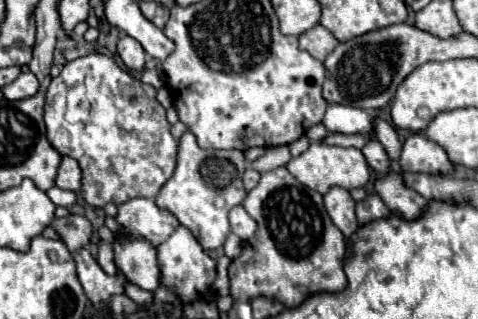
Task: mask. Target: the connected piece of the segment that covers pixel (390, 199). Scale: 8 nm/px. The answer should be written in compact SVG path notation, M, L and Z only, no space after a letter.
M388 171L374 181L374 191L382 197L390 211L398 211L404 219L416 219L426 207L426 199L404 185L402 173Z

